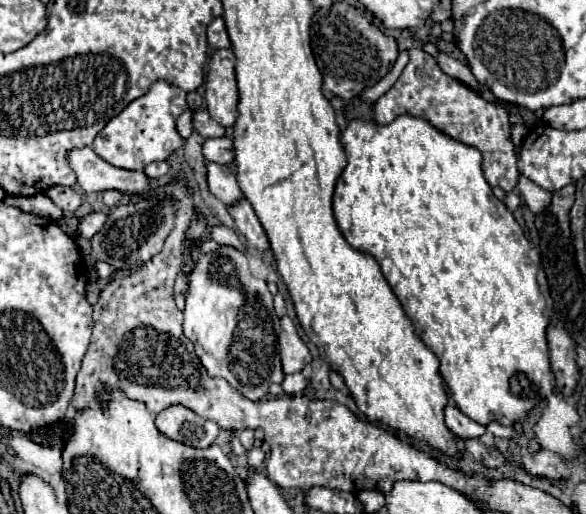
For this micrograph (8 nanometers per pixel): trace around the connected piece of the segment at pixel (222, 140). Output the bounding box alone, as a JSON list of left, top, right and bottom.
[204,137,234,165]

